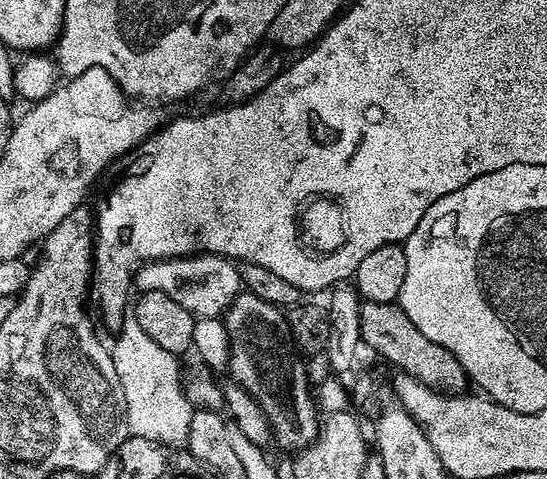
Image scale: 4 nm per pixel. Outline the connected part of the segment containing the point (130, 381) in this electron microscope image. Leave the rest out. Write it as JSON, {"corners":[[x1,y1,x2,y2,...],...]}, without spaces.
{"corners":[[131,309,121,317,121,329,115,345,111,347,115,373,123,387,125,418,134,436,148,437,152,441,174,447,188,440,193,404,184,392,183,376,178,356,164,351,139,325]]}

